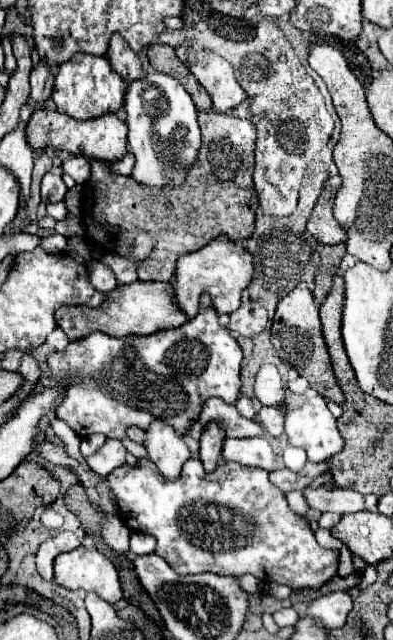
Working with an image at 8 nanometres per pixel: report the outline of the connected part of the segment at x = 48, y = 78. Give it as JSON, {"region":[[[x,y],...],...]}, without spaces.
{"region":[[[41,60],[39,66],[31,72],[31,94],[29,100],[35,102],[35,108],[43,108],[45,102],[51,98],[53,92],[53,72],[51,68]]]}

